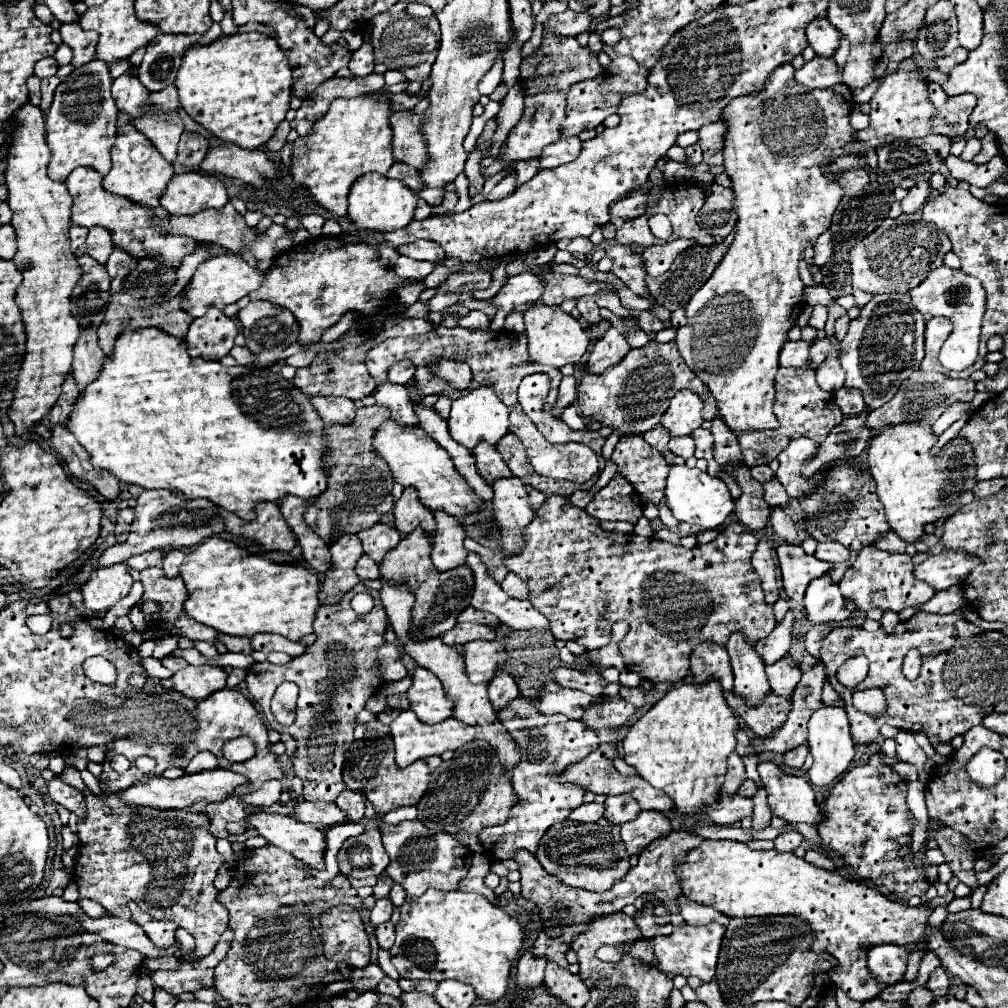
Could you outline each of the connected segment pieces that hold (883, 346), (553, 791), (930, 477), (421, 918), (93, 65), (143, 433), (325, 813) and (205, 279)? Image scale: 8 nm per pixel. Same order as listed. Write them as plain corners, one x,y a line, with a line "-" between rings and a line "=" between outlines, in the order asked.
906,291
906,293
886,293
872,297
862,307
860,315
850,321
848,333
840,343
838,361
846,371
846,387
860,389
864,395
864,403
870,409
876,409
896,395
900,383
910,375
910,371
916,371
920,367
922,357
924,357
924,319
922,313
916,311
916,307
912,305
910,291
=
536,713
530,717
514,717
502,721
502,725
508,729
518,749
522,751
522,759
512,769
512,785
518,795
518,803
512,807
508,821
498,827
486,827
478,835
484,851
494,859
510,859
516,853
516,849
528,849
534,853
544,831
550,825
564,821
570,815
570,811
580,807
584,801
586,791
582,787
574,783
562,783
560,779
570,765
590,755
600,745
600,741
594,731
584,727
582,721
558,721
532,727
524,725
524,719
542,719
542,717
548,715
=
904,421
880,429
868,445
868,469
876,482
877,495
884,503
890,527
904,541
918,541
926,523
954,515
975,498
972,489
978,481
972,443
968,443
968,439
954,437
944,445
944,453
932,455
930,451
936,441
938,435
934,435
930,423
=
428,889
420,899
406,901
400,907
400,921
396,925
396,943
390,949
392,963
404,979
458,979
470,983
476,995
486,1001
498,1001
508,987
508,975
514,959
522,949
522,929
516,919
506,915
500,907
492,905
486,897
464,891
438,891
=
92,59
90,63
74,69
56,87
52,107
46,113
48,143
52,159
48,165
48,175
52,179
66,181
66,175
76,167
94,167
98,173
106,175
110,171
110,149
116,141
116,119
118,109
110,95
110,71
108,63
=
126,327
116,337
114,351
112,351
112,355
104,357
104,363
102,363
102,369
98,371
98,377
92,383
88,383
86,389
80,391
80,395
72,403
72,413
66,421
66,429
88,451
90,463
94,467
108,471
120,483
132,483
132,485
140,485
144,489
182,491
188,499
204,497
204,499
210,499
212,503
224,507
226,511
242,517
244,521
252,521
256,517
256,513
254,513
256,501
278,501
286,493
308,499
308,497
318,497
320,493
326,491
326,473
324,473
322,463
320,463
322,451
324,451
324,437
322,437
324,423
322,423
320,415
316,415
314,407
310,407
308,397
298,387
294,387
294,383
290,383
288,379
282,377
280,371
270,369
270,367
264,367
264,369
242,367
242,365
224,367
220,361
212,361
212,359
204,359
204,357
192,359
188,355
188,343
184,339
174,339
172,335
168,335
166,331
160,331
156,327
144,327
144,329
=
304,801
300,805
294,807
292,815
296,819
300,819
302,823
316,823
322,827
330,827
330,825
338,825
338,823
346,823
346,811
342,811
340,807
336,807
336,803
324,803
324,801
=
224,253
224,255
212,257
212,259
198,265
198,269
188,285
186,301
182,303
182,307
188,309
188,313
192,317
204,315
204,307
226,307
228,303
234,303
240,297
254,291
256,287
260,287
266,275
268,275
268,271
262,271
258,263
248,265
248,261
236,253

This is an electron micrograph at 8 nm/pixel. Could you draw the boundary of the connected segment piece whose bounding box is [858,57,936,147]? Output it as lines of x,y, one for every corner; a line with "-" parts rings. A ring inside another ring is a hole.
914,57
900,61
900,67
894,73
888,73
880,79
880,85
870,101
870,125
868,129
858,133
858,139
868,141
870,147
878,147
880,143
892,139
914,139
932,133
932,119
936,107
928,99
928,81
920,77
922,71
918,69

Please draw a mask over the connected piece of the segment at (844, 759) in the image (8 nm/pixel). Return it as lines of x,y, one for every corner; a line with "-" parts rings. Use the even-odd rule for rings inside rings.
822,705
812,713
808,721
808,747
814,757
814,765
808,771
812,785
818,785
818,787
830,785
838,775
842,775
848,769
854,757
854,743
850,739
850,723
844,707

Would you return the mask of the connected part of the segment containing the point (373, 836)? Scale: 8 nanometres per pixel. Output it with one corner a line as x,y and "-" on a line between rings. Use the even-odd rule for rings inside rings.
370,827
358,837
350,837
342,843
338,851
340,873
346,877
374,877
384,871
388,865
388,853
380,841
380,831

